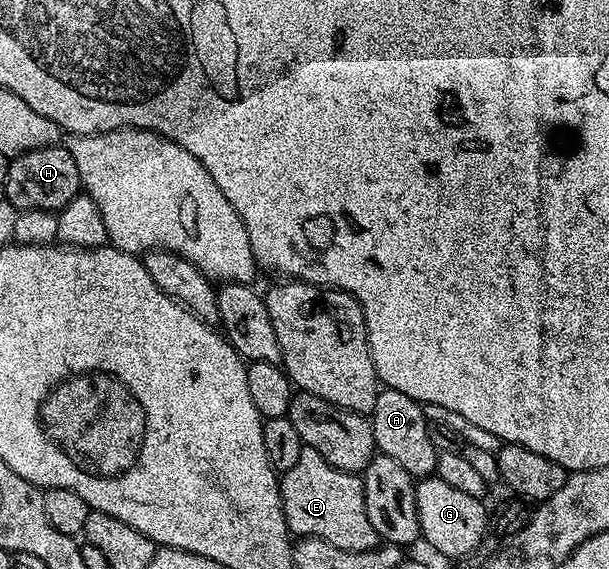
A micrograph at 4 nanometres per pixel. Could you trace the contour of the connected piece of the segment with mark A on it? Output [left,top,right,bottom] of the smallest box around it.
[369,387,439,478]

